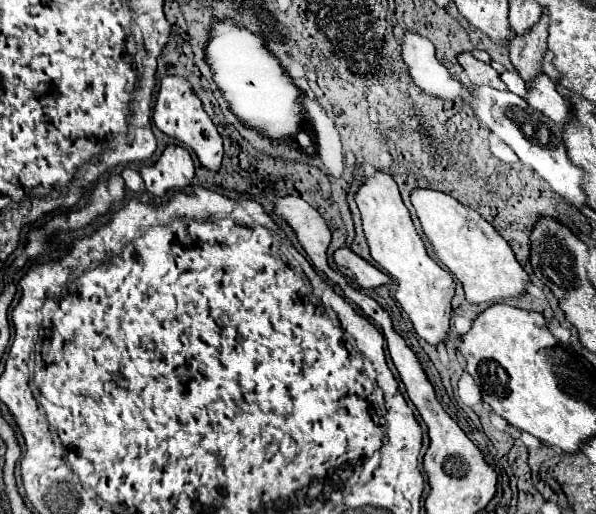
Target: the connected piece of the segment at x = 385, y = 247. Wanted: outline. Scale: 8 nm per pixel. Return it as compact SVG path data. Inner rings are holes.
M381 170L373 176L365 176L355 192L355 202L361 212L363 230L371 248L371 256L379 266L397 282L395 298L401 308L409 314L415 332L429 344L445 342L449 332L451 298L455 294L455 282L447 270L427 254L423 240L419 238L407 206L401 200L395 180Z

